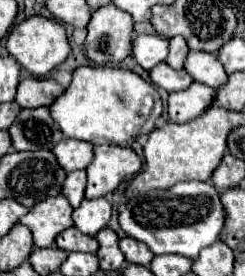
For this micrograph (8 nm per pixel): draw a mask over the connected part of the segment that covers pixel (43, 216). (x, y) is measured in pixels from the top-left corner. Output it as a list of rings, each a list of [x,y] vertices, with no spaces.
[[[57,195],[39,201],[27,215],[19,219],[19,223],[31,229],[35,247],[49,247],[61,231],[73,227],[71,211],[69,201],[63,195]]]

